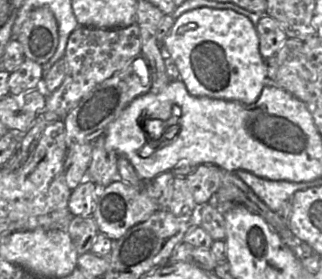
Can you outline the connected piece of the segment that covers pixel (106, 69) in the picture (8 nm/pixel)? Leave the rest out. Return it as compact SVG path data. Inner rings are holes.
M136 23L114 29L78 26L70 34L66 44L63 56L66 64L65 77L55 91L46 93L43 111L54 112L59 118L64 119L86 94L125 67L139 53L141 53L141 38Z

